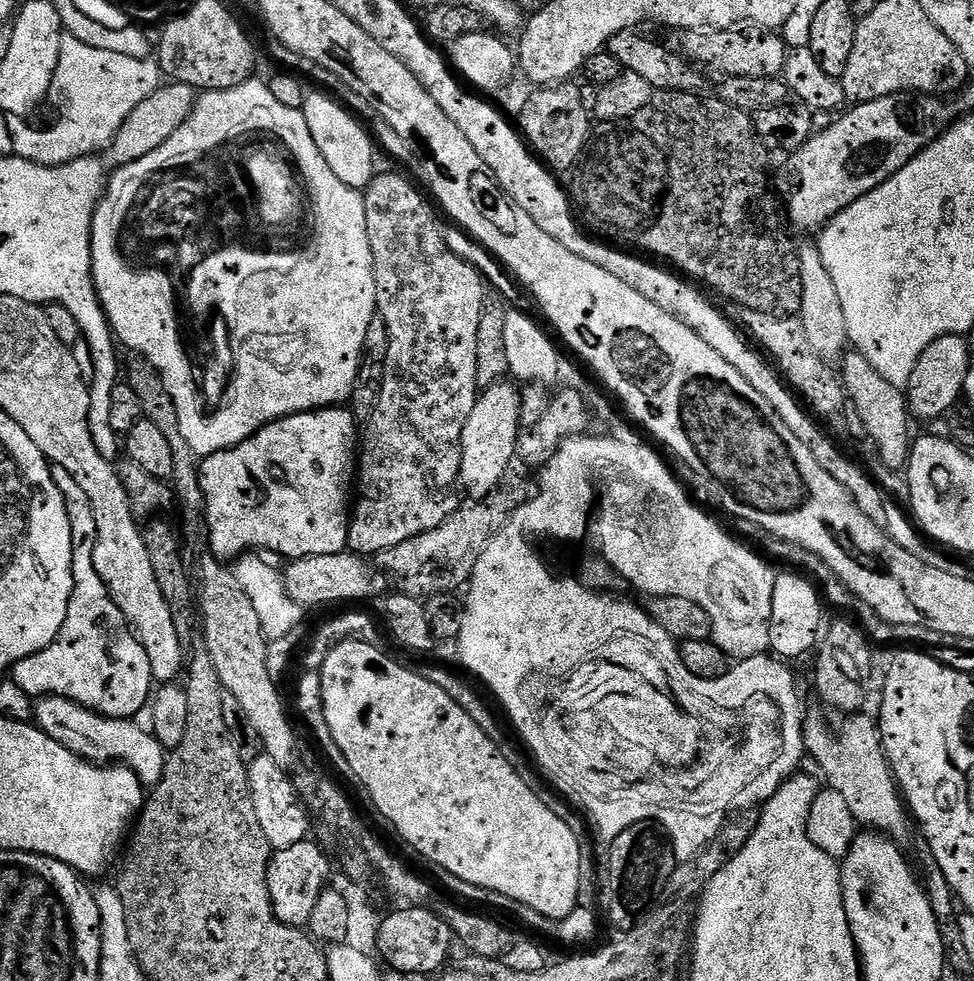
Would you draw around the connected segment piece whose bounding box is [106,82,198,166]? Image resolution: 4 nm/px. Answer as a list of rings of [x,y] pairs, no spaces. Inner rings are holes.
[[[175,82],[165,83],[165,88],[157,87],[122,122],[120,129],[116,131],[116,138],[107,149],[106,155],[112,166],[123,166],[130,162],[138,162],[146,154],[153,154],[154,150],[163,148],[170,138],[174,138],[174,130],[190,118],[190,114],[196,109],[198,99],[197,89]]]

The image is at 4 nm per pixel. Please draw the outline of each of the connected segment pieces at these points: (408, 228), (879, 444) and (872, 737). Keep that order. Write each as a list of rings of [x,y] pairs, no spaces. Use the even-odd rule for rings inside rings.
[[[388,172],[377,174],[372,177],[367,188],[363,189],[364,205],[366,206],[366,234],[370,238],[370,250],[374,258],[374,278],[376,279],[376,310],[379,319],[386,322],[388,331],[388,357],[386,358],[386,370],[384,381],[380,391],[380,401],[374,410],[372,419],[367,421],[368,441],[363,441],[362,451],[358,456],[358,492],[360,497],[355,497],[354,507],[350,512],[348,522],[348,548],[355,555],[365,558],[375,557],[377,552],[385,552],[390,546],[398,546],[398,542],[406,542],[406,538],[414,538],[426,530],[434,530],[450,518],[457,508],[461,507],[460,500],[460,463],[462,462],[462,430],[466,426],[466,418],[470,418],[470,410],[474,410],[478,385],[476,375],[478,374],[478,328],[480,316],[484,312],[484,280],[480,272],[472,264],[467,264],[460,256],[452,253],[440,224],[436,221],[437,209],[424,201],[424,196],[404,176],[395,176]]]
[[[855,350],[844,353],[843,359],[838,364],[838,372],[842,377],[846,399],[854,402],[858,410],[858,418],[862,420],[863,435],[872,439],[876,452],[880,455],[883,467],[888,470],[900,470],[907,465],[908,454],[912,450],[914,436],[908,433],[908,420],[910,421],[910,409],[905,393],[899,388],[890,386],[866,358]]]
[[[852,714],[847,717],[848,720],[841,726],[839,736],[836,732],[831,732],[824,724],[812,724],[812,722],[804,725],[804,746],[807,755],[812,756],[814,763],[820,767],[819,775],[825,776],[827,787],[833,788],[838,794],[842,794],[842,798],[846,798],[846,802],[850,805],[850,810],[854,814],[857,825],[863,826],[868,830],[875,830],[897,842],[904,842],[909,839],[908,820],[910,824],[910,816],[906,811],[906,804],[902,799],[902,792],[896,783],[896,778],[892,774],[892,768],[888,765],[888,759],[884,753],[884,747],[880,741],[880,726],[875,719],[863,714]]]

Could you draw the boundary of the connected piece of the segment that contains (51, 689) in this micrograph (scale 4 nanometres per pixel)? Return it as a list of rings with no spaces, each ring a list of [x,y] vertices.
[[[53,467],[52,477],[54,486],[62,494],[66,504],[66,514],[70,518],[70,534],[72,535],[72,569],[74,570],[74,590],[70,598],[70,606],[66,614],[66,622],[62,622],[62,630],[50,646],[41,652],[27,656],[13,664],[10,669],[10,680],[21,687],[31,698],[42,696],[61,696],[70,698],[106,718],[131,720],[136,717],[138,710],[149,707],[150,697],[154,692],[154,681],[150,662],[146,658],[146,650],[136,641],[136,635],[124,621],[124,616],[114,606],[98,570],[94,570],[94,542],[96,527],[94,526],[94,510],[90,510],[90,501],[70,473],[58,467]]]

